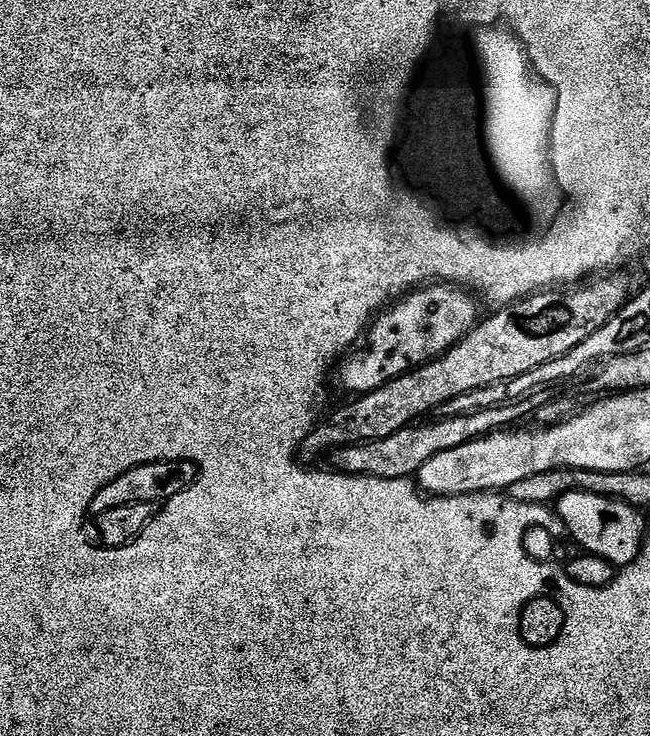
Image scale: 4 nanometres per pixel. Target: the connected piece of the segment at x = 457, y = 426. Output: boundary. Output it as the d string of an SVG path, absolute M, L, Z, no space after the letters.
M537 390L522 400L501 404L499 408L487 408L461 416L444 416L433 424L420 422L415 426L403 428L398 434L390 434L390 438L375 440L369 444L351 444L345 448L335 449L331 453L331 467L337 473L345 476L377 476L378 478L402 478L407 480L415 477L416 472L434 454L442 454L442 450L454 450L454 446L462 446L471 440L477 440L479 436L487 436L497 430L507 429L515 420L523 416L531 417L536 409L547 404L550 396L547 391Z

